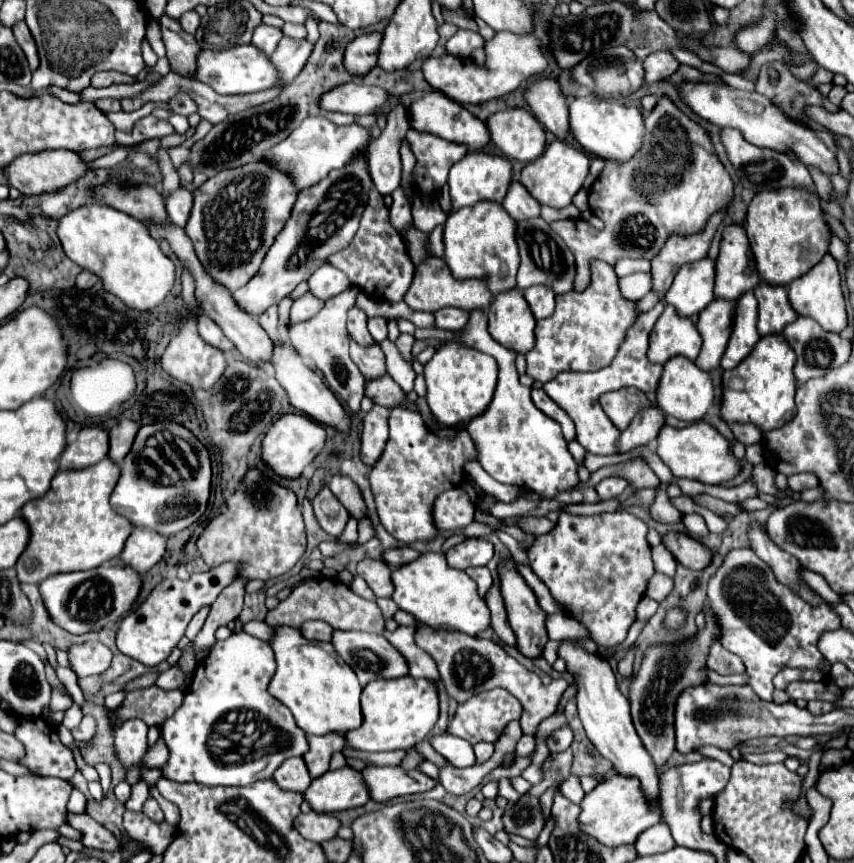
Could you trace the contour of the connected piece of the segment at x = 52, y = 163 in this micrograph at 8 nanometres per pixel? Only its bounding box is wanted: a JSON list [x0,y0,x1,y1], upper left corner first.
[4,149,90,195]

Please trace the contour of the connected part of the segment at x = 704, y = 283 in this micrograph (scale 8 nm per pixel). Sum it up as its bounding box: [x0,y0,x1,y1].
[664,259,714,317]

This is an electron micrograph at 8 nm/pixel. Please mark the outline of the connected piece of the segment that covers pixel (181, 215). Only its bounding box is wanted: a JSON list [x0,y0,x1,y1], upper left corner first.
[166,187,194,229]

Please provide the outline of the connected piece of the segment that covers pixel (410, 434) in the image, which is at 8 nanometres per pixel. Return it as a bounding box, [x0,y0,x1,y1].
[370,409,478,543]

